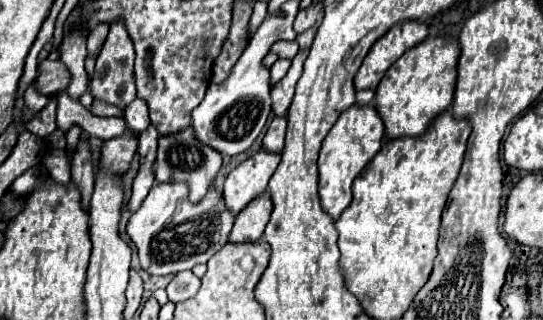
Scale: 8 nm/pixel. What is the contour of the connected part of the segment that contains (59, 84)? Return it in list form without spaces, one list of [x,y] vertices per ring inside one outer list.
[[[43,60],[37,66],[37,78],[35,84],[39,94],[51,96],[57,90],[65,90],[65,86],[69,84],[69,70],[65,70],[63,62],[53,62],[53,60]]]

